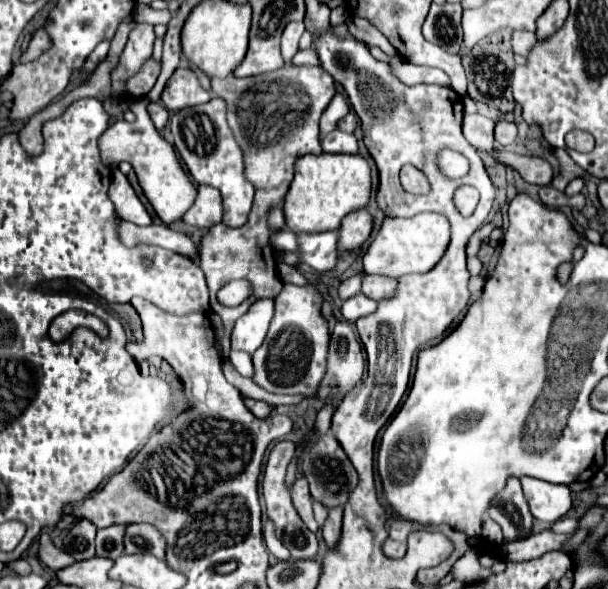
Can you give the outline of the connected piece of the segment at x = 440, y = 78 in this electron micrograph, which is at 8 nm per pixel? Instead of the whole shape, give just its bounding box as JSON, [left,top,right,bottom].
[367,45,449,87]

